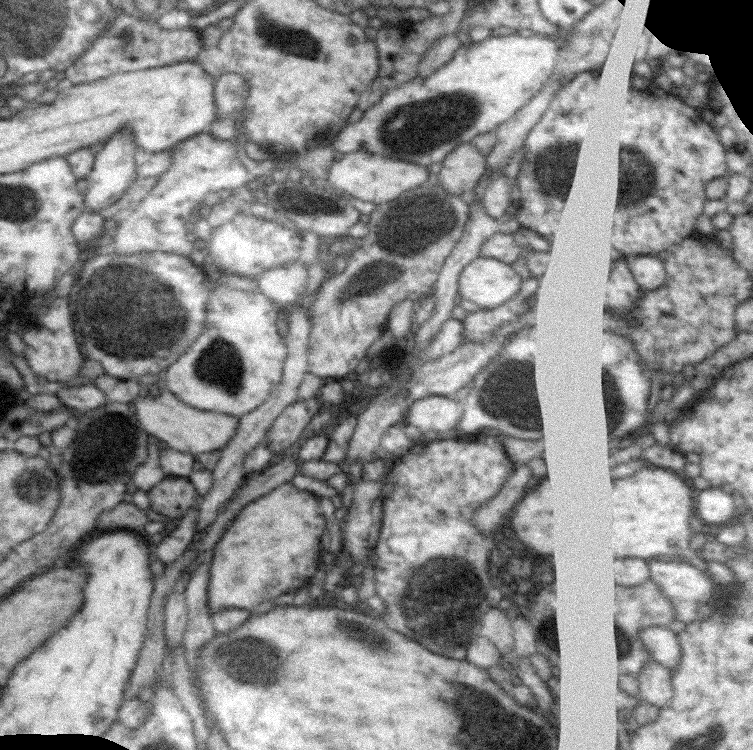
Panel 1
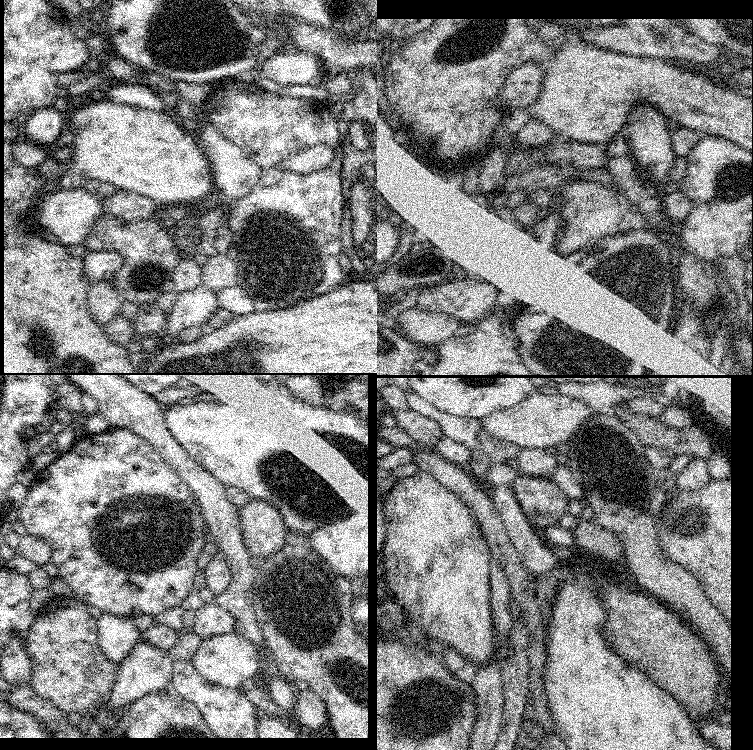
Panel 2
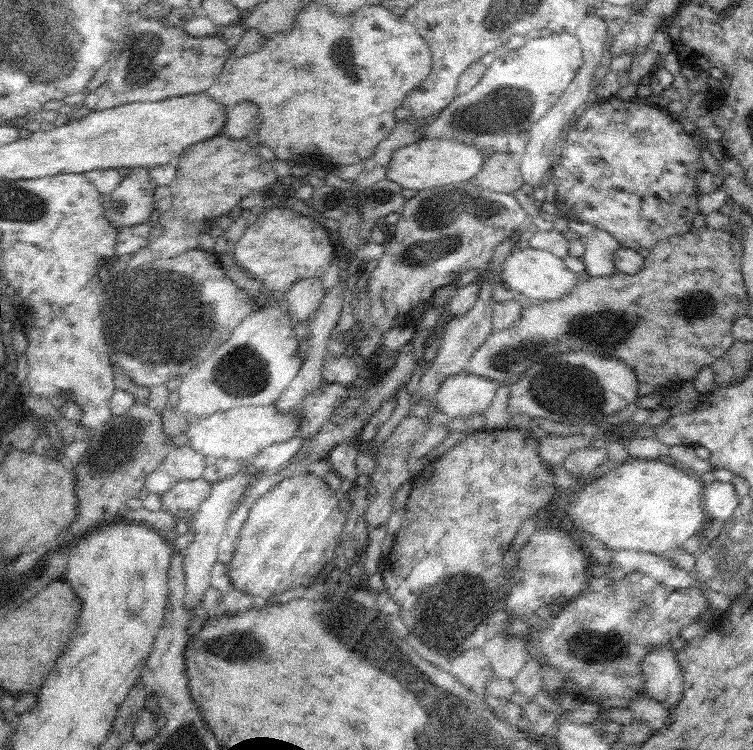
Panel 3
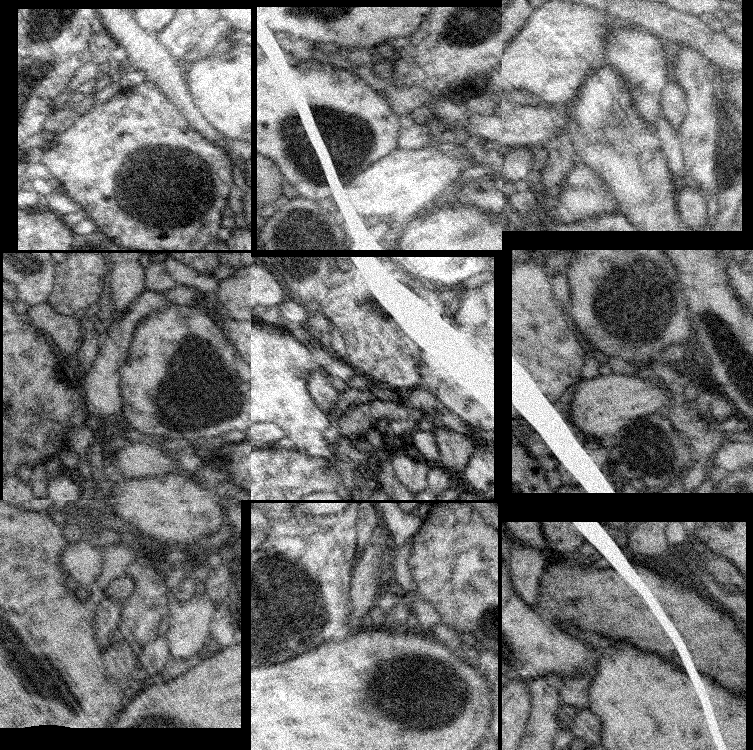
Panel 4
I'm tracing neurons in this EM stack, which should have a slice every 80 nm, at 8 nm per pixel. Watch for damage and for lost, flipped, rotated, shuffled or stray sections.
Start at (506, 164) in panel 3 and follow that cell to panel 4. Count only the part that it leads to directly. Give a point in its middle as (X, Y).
(261, 181)

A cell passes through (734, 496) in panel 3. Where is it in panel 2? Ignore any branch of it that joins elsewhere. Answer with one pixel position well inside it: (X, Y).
(45, 126)

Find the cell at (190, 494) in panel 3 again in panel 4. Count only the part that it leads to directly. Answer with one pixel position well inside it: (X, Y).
(565, 533)

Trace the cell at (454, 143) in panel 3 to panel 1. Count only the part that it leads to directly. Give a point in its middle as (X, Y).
(368, 178)

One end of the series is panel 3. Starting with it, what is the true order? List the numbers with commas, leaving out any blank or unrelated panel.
3, 1, 2, 4

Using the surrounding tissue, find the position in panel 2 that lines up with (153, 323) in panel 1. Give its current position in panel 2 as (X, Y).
(562, 356)

